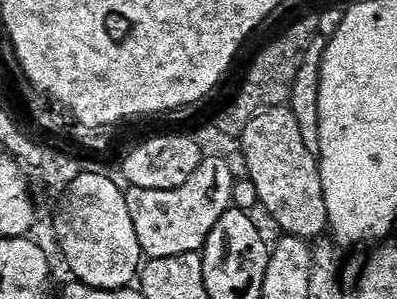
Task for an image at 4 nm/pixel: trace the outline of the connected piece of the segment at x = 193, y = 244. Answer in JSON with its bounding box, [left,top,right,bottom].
[125,158,234,260]

